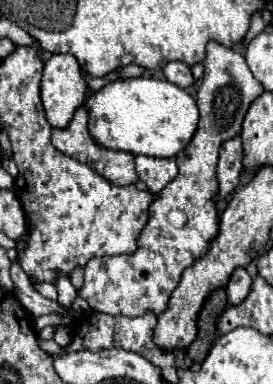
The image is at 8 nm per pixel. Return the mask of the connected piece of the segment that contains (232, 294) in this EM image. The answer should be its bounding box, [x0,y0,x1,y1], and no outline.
[225,268,253,306]

